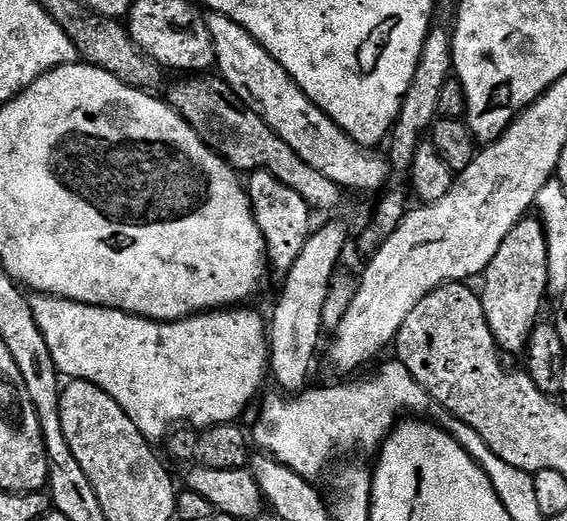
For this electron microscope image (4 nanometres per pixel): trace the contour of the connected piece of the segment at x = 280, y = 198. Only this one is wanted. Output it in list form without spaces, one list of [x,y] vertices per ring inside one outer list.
[[[265,170],[249,172],[248,194],[250,208],[253,209],[254,215],[258,219],[262,236],[266,242],[266,258],[269,266],[273,270],[275,267],[279,273],[290,271],[292,265],[296,265],[296,257],[300,257],[304,245],[310,240],[312,208],[306,204],[304,197],[300,197],[300,193],[296,193],[296,189],[288,189],[288,185],[284,185],[284,181],[272,177],[272,173]]]

